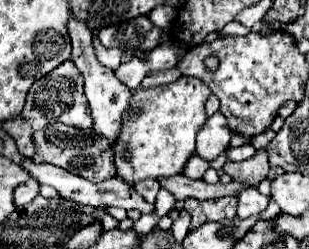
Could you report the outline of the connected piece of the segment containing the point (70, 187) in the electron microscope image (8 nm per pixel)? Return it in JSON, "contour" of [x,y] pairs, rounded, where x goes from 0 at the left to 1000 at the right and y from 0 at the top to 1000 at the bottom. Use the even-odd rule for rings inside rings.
{"contour":[[[78,639],[71,671],[104,695],[104,711],[123,727],[123,735],[149,735],[149,743],[168,743],[194,791],[207,799],[227,799],[227,807],[246,807],[246,815],[265,815],[265,823],[291,823],[291,831],[311,831],[311,839],[350,839],[350,831],[395,831],[395,839],[447,839],[453,855],[498,855],[498,823],[466,807],[447,767],[434,759],[434,743],[408,743],[401,727],[382,727],[382,711],[362,711],[350,727],[330,727],[330,735],[298,735],[298,727],[278,727],[252,703],[233,703],[227,687],[201,679],[201,671],[168,671],[168,663],[110,663],[97,639]]]}

